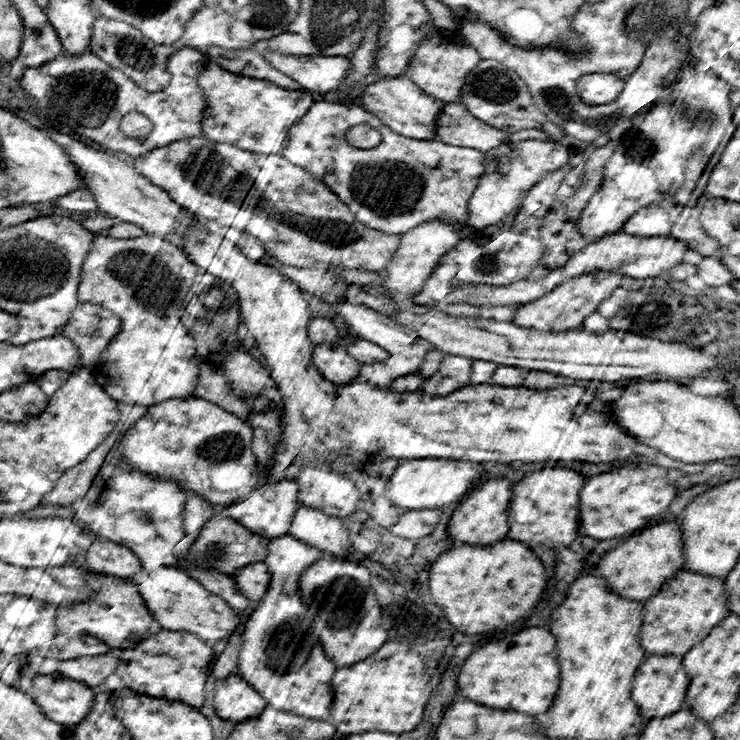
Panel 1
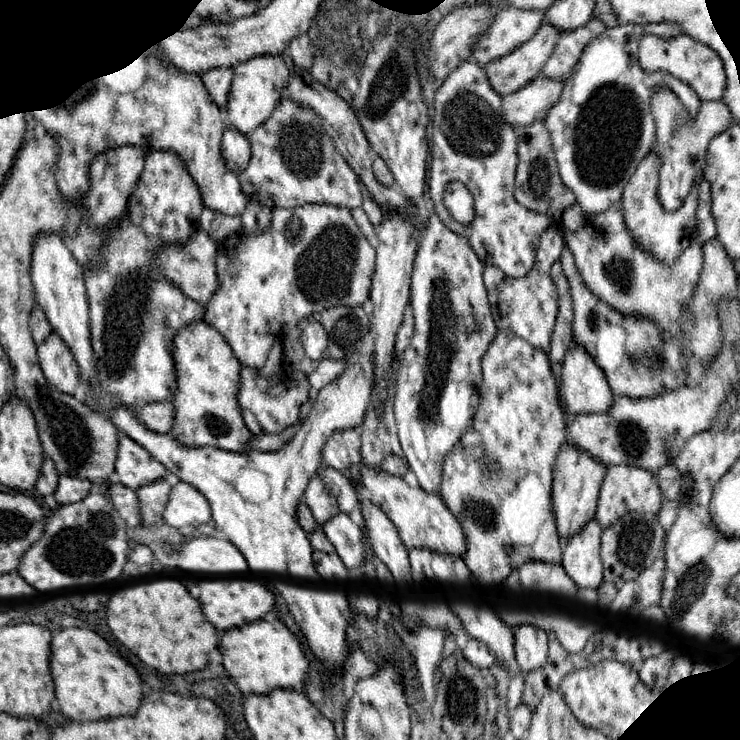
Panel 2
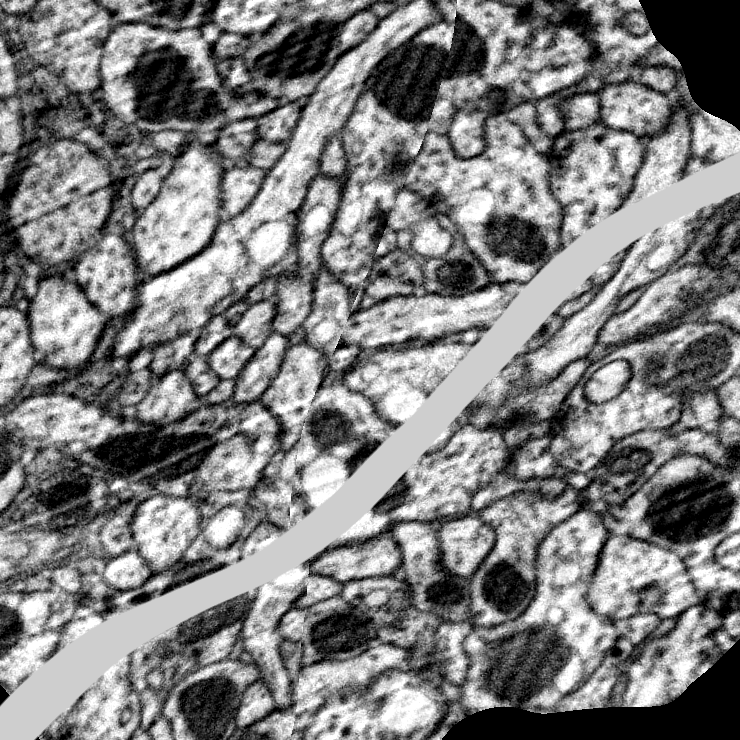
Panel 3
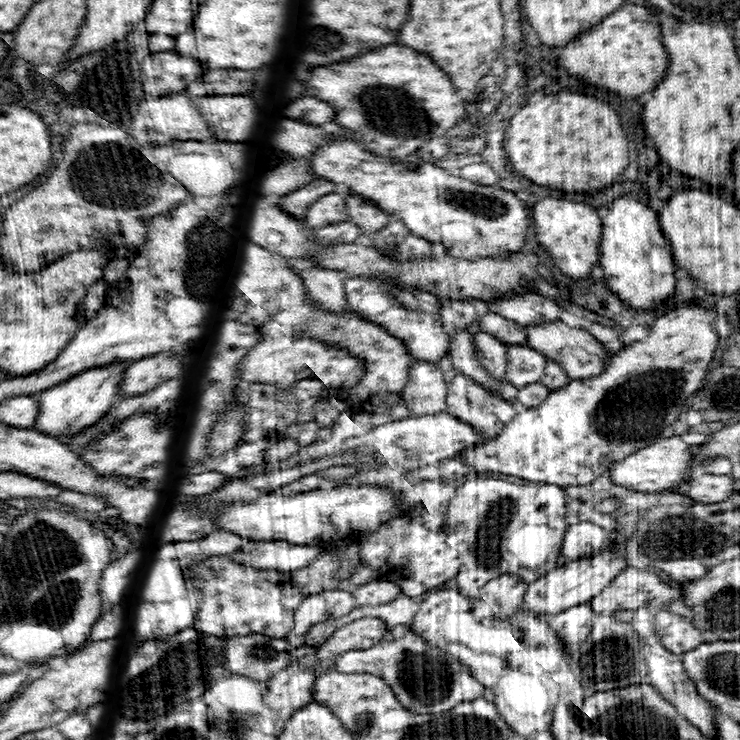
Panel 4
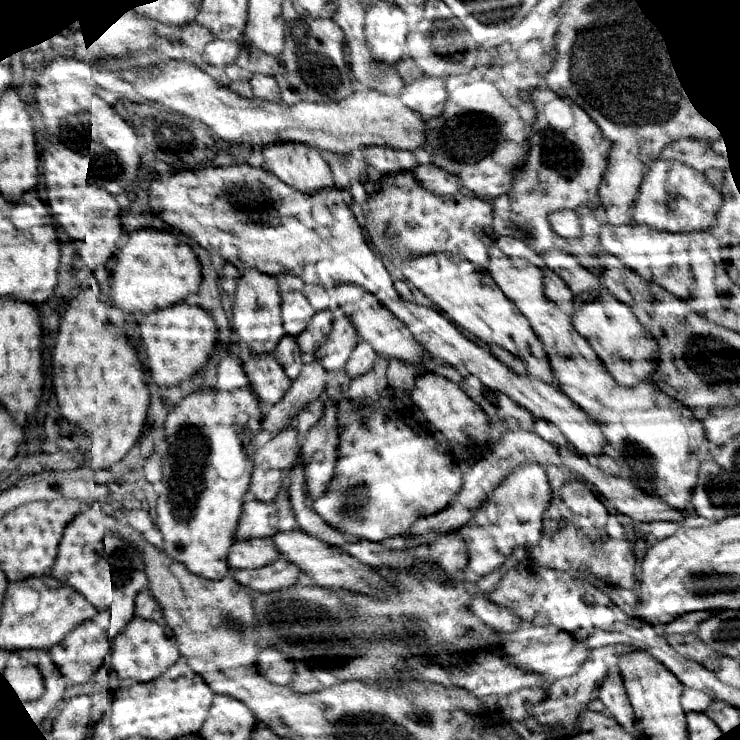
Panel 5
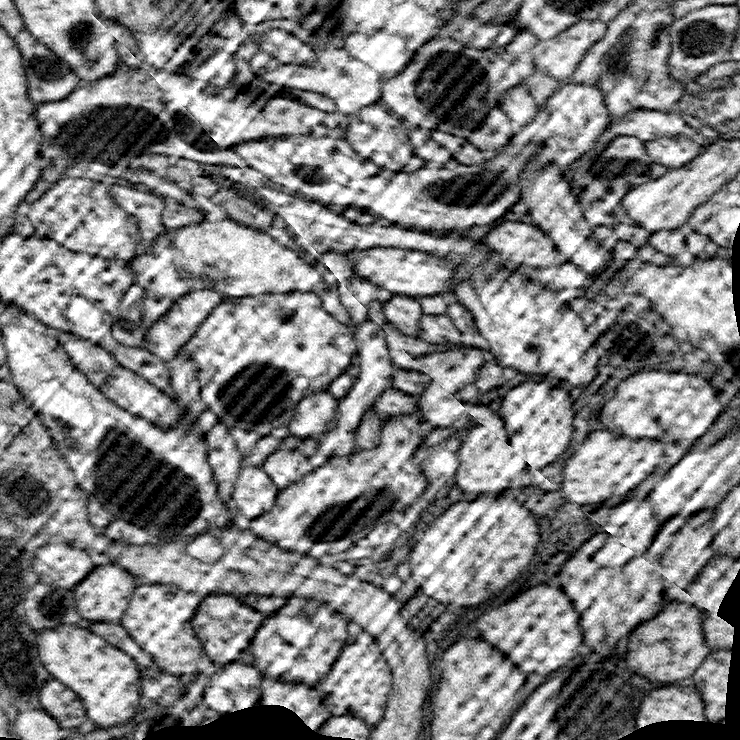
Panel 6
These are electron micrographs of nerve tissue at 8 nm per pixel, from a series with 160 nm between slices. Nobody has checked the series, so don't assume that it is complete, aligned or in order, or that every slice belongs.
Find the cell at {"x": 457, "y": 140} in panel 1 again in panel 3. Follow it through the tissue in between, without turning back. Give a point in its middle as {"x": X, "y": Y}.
{"x": 295, "y": 624}

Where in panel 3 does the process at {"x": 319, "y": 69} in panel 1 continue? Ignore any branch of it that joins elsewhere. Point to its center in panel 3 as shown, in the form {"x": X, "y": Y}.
{"x": 464, "y": 542}

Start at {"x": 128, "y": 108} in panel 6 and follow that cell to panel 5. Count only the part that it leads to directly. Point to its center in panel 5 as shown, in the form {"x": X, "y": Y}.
{"x": 658, "y": 444}

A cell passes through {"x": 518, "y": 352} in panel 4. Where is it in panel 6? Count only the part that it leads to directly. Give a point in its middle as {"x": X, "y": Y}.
{"x": 438, "y": 329}

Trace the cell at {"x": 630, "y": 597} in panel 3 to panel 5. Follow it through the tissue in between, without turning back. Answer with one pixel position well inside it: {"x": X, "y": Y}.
{"x": 677, "y": 198}

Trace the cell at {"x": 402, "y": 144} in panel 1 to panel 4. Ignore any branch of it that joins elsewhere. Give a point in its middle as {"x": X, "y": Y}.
{"x": 493, "y": 527}

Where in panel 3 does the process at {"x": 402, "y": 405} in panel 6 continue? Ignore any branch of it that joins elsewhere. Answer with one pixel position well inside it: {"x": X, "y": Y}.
{"x": 169, "y": 356}

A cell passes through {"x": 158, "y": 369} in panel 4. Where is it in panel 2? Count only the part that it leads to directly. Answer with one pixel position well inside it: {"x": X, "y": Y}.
{"x": 235, "y": 149}

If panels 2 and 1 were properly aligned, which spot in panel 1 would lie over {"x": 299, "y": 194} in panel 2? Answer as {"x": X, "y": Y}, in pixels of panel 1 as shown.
{"x": 70, "y": 287}

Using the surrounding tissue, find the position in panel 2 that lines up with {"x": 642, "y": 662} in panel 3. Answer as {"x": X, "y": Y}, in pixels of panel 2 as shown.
{"x": 733, "y": 227}

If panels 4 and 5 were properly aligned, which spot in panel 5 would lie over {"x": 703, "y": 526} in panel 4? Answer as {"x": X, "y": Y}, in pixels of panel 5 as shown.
{"x": 293, "y": 61}

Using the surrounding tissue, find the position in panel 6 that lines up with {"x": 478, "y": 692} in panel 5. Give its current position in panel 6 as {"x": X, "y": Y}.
{"x": 21, "y": 389}

